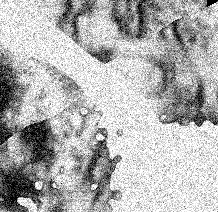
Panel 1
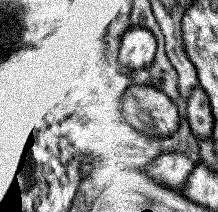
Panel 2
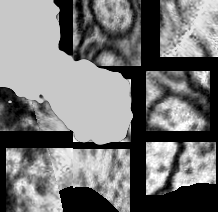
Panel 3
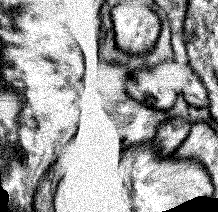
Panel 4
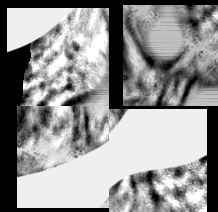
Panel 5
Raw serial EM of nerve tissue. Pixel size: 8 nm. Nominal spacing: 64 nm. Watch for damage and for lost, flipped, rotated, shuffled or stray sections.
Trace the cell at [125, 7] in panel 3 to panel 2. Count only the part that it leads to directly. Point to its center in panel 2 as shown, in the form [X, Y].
[138, 48]

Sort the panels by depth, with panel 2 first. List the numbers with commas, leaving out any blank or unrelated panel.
2, 5, 4, 1, 3

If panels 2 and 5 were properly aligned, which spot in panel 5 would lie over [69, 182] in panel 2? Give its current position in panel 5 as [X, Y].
[65, 92]

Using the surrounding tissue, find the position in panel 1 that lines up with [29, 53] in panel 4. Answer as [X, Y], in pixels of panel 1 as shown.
[29, 93]

